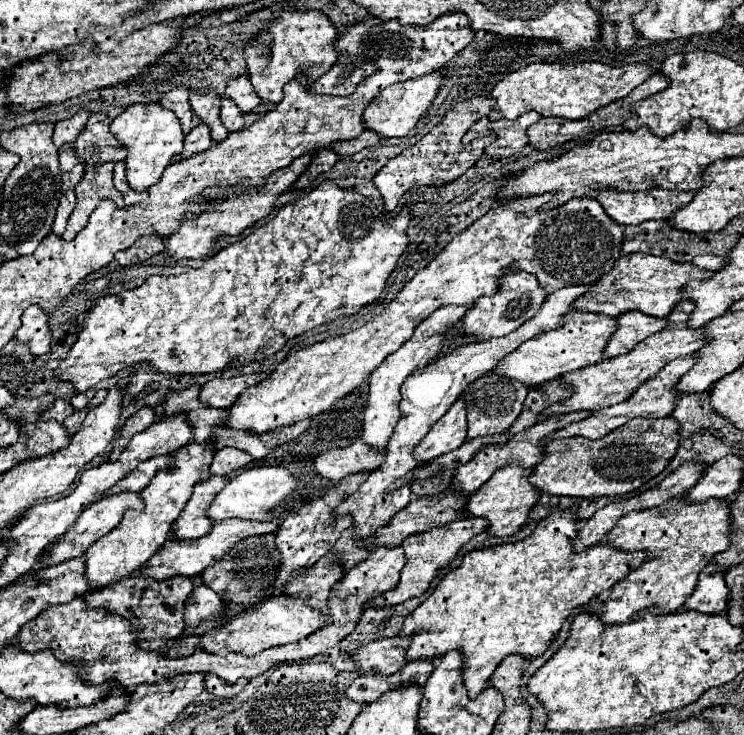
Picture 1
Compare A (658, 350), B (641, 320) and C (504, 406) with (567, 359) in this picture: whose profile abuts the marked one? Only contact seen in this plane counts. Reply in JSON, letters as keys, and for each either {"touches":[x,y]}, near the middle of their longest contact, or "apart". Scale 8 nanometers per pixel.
{"A":{"touches":[581,368]},"B":{"touches":[610,337]},"C":{"touches":[511,378]}}

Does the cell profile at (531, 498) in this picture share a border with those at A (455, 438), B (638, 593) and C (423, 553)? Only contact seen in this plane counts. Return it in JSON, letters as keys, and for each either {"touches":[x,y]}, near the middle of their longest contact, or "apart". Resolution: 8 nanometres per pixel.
{"A":"apart","B":"apart","C":{"touches":[481,517]}}

